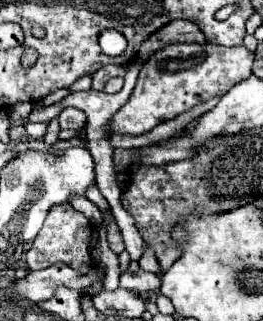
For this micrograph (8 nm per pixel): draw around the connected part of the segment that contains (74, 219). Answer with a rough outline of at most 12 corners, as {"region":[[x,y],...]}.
{"region":[[69,203],[51,207],[29,269],[57,261],[89,273],[91,223]]}

